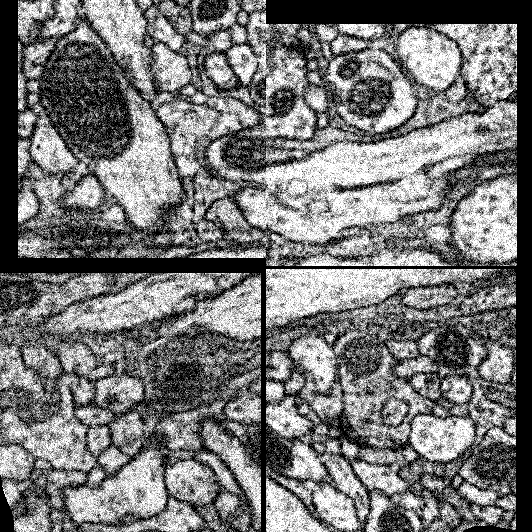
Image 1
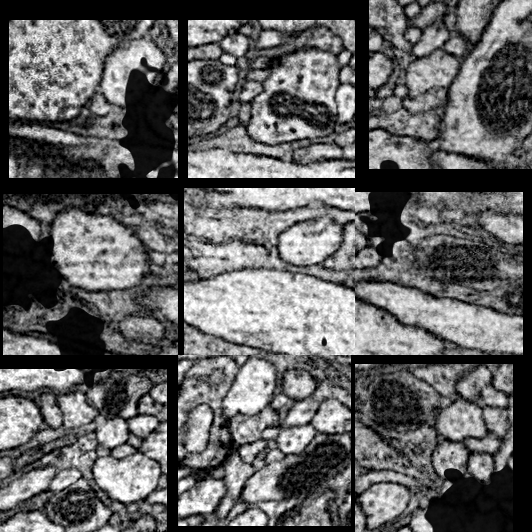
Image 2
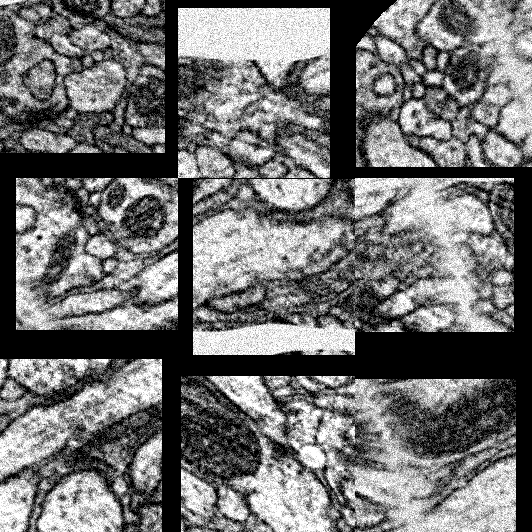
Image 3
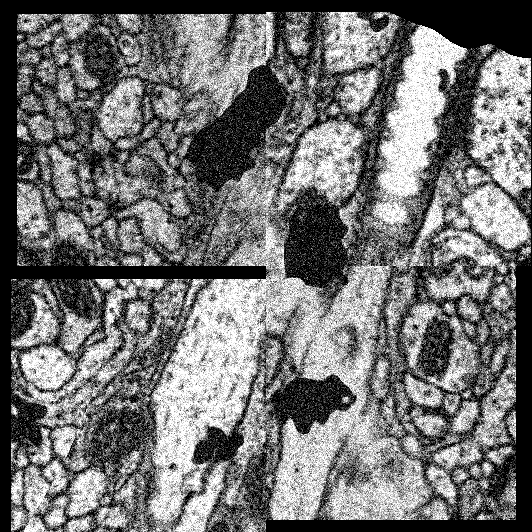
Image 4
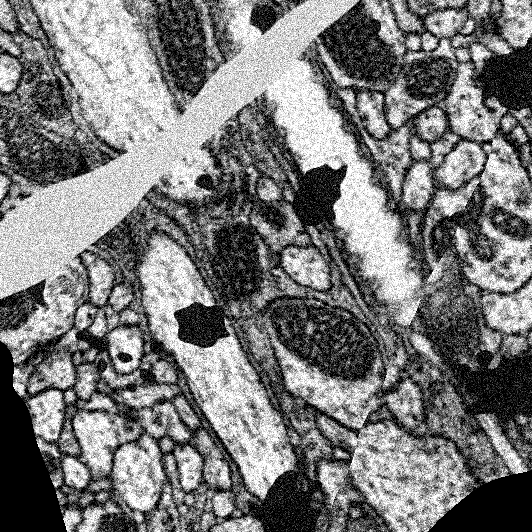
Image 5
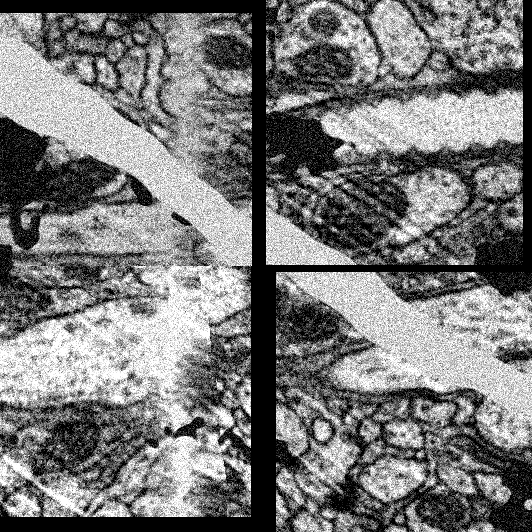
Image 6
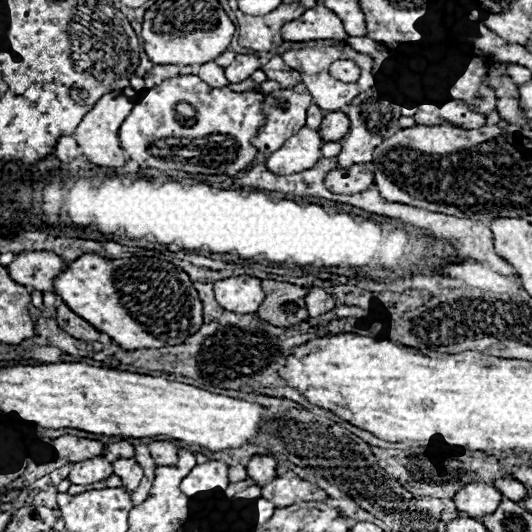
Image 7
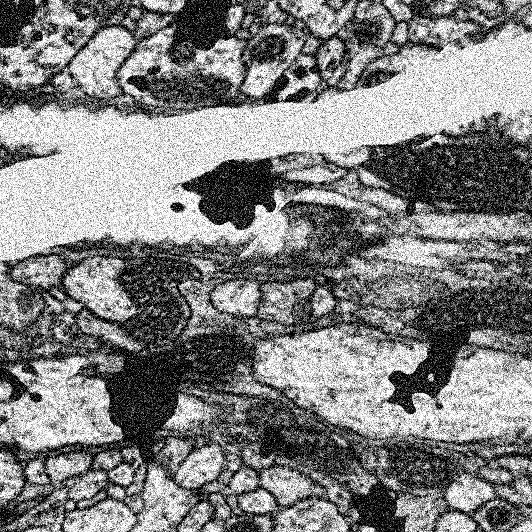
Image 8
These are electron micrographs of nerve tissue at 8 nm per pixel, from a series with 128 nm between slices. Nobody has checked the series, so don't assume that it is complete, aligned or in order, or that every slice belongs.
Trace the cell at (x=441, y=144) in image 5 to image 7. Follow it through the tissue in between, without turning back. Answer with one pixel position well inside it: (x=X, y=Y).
(x=313, y=118)

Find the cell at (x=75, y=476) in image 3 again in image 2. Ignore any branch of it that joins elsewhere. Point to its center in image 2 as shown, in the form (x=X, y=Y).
(x=96, y=253)

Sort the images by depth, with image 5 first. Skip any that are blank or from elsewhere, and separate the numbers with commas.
5, 7, 8, 6, 4, 2, 1, 3

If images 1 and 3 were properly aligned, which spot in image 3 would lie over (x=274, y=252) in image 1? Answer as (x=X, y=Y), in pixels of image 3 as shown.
(x=418, y=475)

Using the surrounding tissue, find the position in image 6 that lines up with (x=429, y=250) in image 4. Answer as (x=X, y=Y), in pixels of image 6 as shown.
(x=357, y=84)

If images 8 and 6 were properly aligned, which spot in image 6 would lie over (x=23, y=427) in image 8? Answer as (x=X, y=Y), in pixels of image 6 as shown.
(x=493, y=341)

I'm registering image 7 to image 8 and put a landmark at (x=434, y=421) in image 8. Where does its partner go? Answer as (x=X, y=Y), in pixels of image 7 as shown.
(x=439, y=422)

